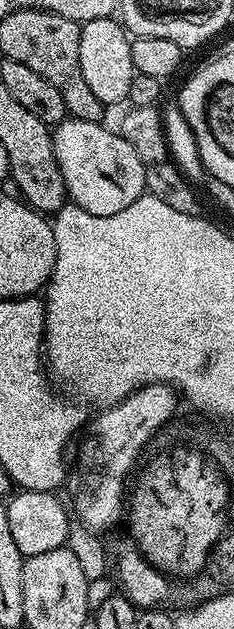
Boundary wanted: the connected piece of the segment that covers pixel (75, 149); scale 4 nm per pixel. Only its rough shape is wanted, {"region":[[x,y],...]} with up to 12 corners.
{"region":[[101,122],[53,128],[69,202],[112,217],[144,194],[131,143]]}

